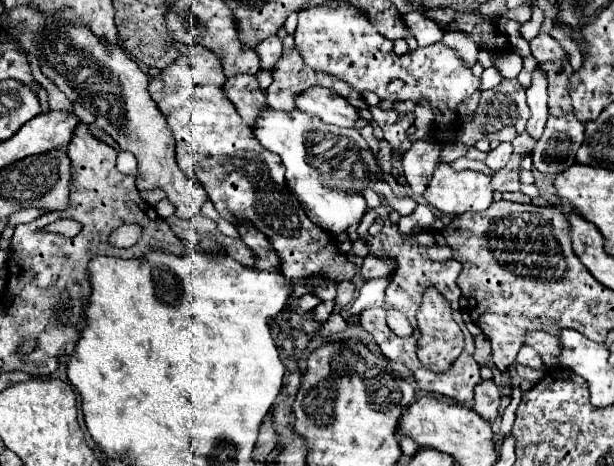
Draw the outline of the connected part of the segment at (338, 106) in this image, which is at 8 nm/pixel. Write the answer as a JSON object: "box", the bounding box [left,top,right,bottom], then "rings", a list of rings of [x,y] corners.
{"box":[295,86,359,128],"rings":[[[311,86],[301,94],[297,94],[295,108],[309,116],[317,116],[327,124],[343,128],[351,128],[359,118],[355,108],[343,96],[339,96],[331,88],[321,88],[321,86]]]}

